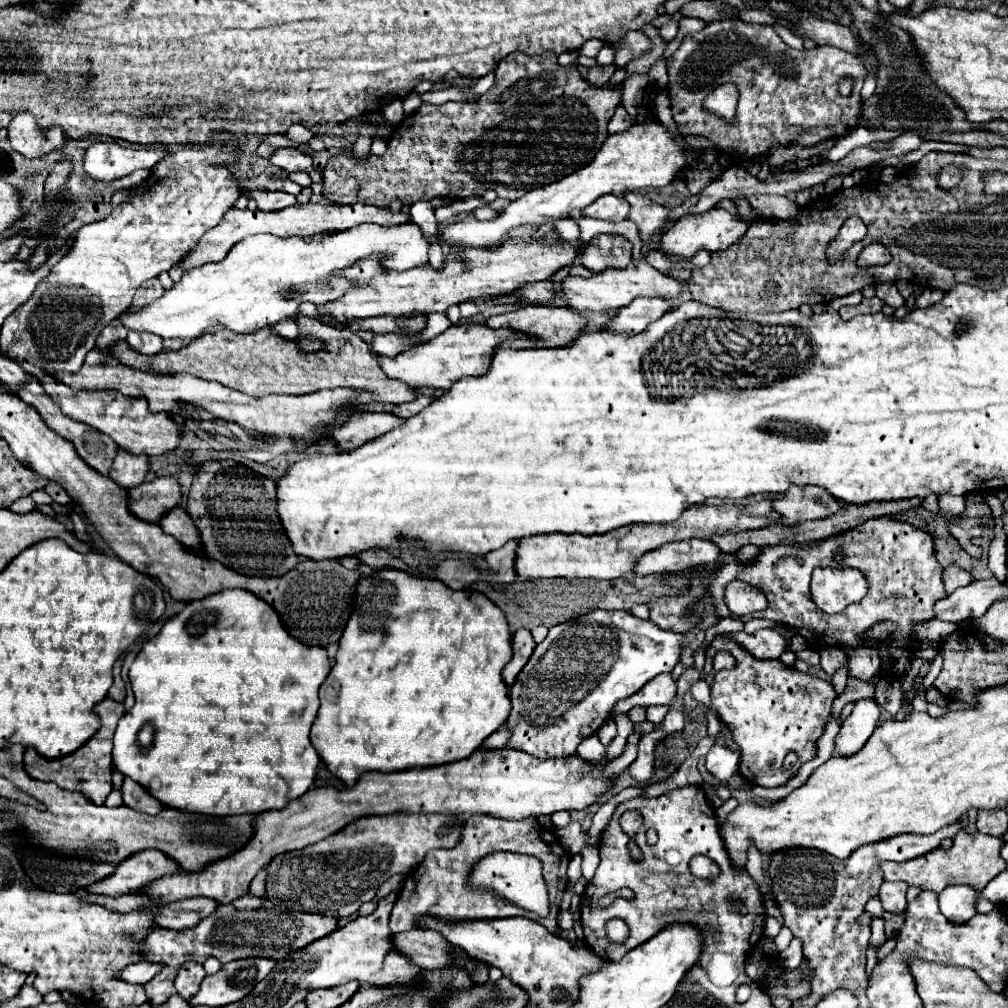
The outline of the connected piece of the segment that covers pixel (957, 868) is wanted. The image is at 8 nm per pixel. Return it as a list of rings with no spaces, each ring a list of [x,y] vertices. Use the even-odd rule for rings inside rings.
[[[959,829],[949,849],[933,849],[931,853],[919,855],[903,863],[885,861],[883,863],[885,881],[905,881],[921,889],[931,889],[935,893],[941,893],[947,885],[971,885],[975,889],[983,889],[997,873],[1007,869],[1005,859],[999,855],[1003,845],[1005,845],[1003,837],[993,837],[979,831],[967,833],[965,829]]]

